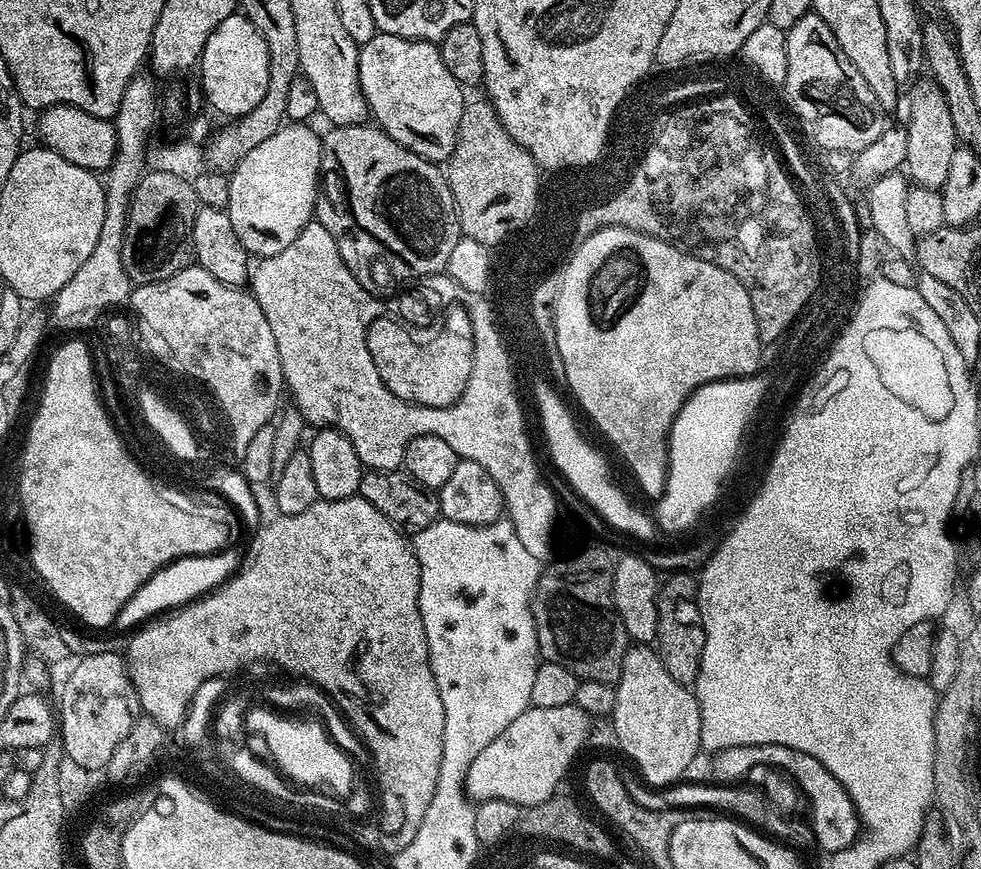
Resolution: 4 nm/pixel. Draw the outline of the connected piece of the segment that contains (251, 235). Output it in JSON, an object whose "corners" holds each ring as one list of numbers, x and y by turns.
{"corners":[[304,122,285,123,266,141,258,143,230,173,230,198,226,210,230,214,230,223,234,225,234,234,238,234,238,242,242,242,253,257,273,256,286,250,304,227,313,223,316,194,321,183,322,140,308,127]]}

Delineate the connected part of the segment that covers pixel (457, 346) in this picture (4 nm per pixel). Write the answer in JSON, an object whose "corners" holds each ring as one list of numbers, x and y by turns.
{"corners":[[451,311,448,317,449,321,441,331,441,336,428,334,396,318,391,320,388,314,381,315,380,319,368,327,368,349,370,358,374,358,374,366,378,366,378,378,382,378,382,382,386,382,388,389,398,398,427,408,448,408,466,390,470,379,474,342,468,336,468,323,464,320,463,312]]}

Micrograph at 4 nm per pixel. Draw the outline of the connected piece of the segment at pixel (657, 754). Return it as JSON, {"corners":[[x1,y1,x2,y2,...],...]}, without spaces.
{"corners":[[632,646,629,647,628,652,622,658,622,674,616,679,614,685,616,689,616,701,614,702,614,710,610,717,610,723,612,723,612,732,616,735,616,744,629,756,630,759,636,763,639,779,643,780,645,784,658,788,665,789,669,786,675,785,677,781,681,779,680,776,692,763,696,760,696,755,701,755,702,749,700,746,700,707,696,701,693,689,677,682,674,678,670,678,670,670,666,670,666,666,662,666,660,661,660,654,652,646]]}

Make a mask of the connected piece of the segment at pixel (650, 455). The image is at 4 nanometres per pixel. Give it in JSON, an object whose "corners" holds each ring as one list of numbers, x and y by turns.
{"corners":[[625,227,600,228,596,233,590,233,586,242,578,245,567,257,563,268,559,273,560,284,555,296,555,316,557,349,565,366,566,388,576,388,576,392,580,392,580,400,588,404,588,409,583,415,599,421,602,430,607,431,613,448,624,457,631,475,651,477,652,464,660,466,665,463,664,432,668,432,668,424,672,423,672,413,680,406,680,400,690,398,694,390,698,390,703,384,714,382,716,376,732,376,732,372,752,372,752,368,762,368,762,345,754,318,754,306,750,306,750,294,746,294,742,282,738,282,734,274,683,252,682,249,648,233,635,232]]}

